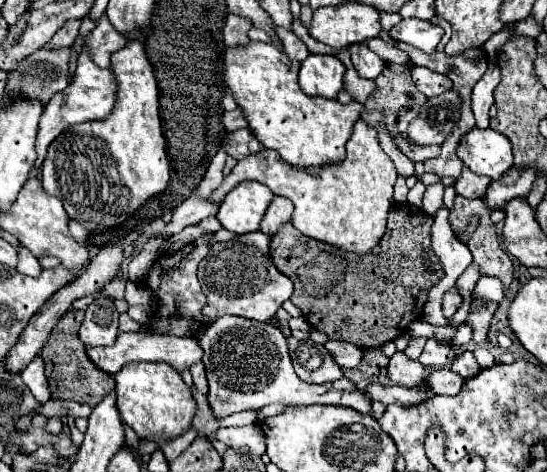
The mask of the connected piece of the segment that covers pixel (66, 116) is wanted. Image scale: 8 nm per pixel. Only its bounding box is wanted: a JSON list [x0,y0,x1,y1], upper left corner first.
[36,53,118,167]

